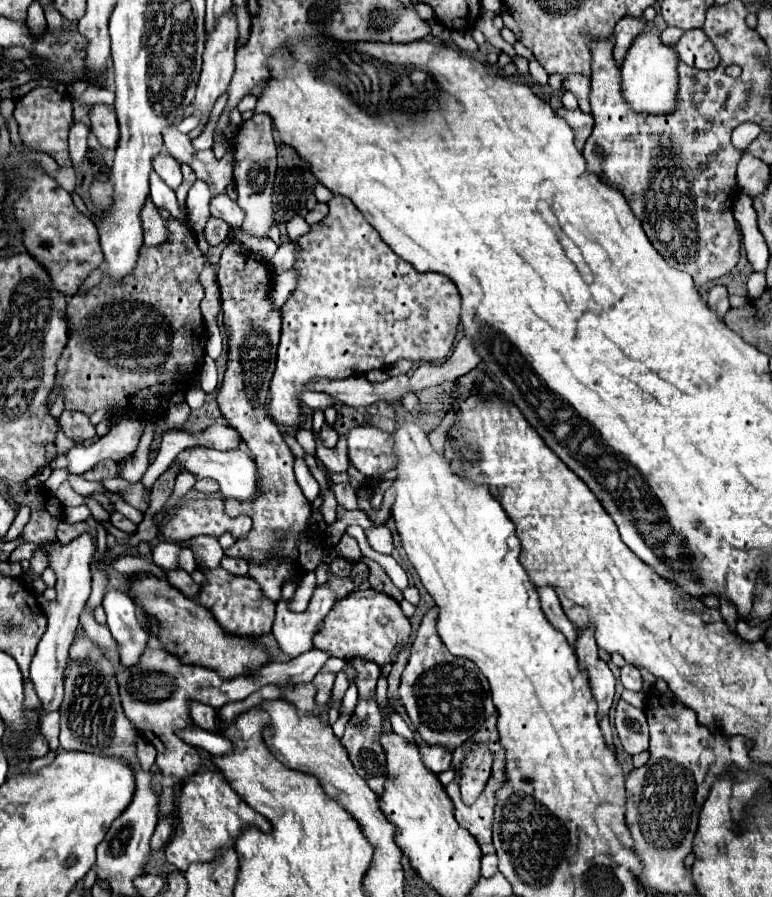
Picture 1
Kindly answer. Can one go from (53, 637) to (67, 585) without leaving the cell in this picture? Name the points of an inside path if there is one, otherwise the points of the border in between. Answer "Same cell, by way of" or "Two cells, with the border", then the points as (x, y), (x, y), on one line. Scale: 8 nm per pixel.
Same cell, by way of (60, 612)

